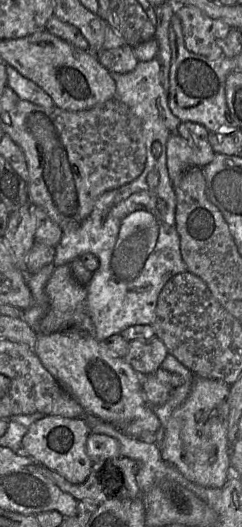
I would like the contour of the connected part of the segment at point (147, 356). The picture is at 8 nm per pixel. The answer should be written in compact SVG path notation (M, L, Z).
M156 336L148 340L136 339L129 342L124 361L140 375L154 373L168 355L163 342Z

